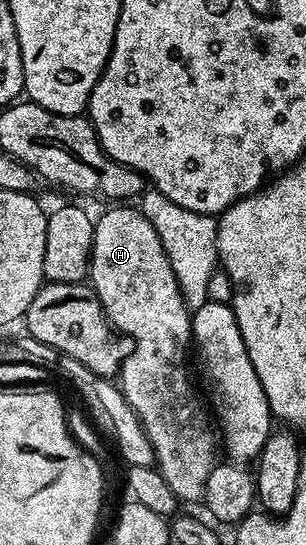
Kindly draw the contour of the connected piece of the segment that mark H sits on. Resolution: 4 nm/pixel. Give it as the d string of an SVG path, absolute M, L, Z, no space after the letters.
M134 205L112 206L115 206L112 210L94 219L89 285L103 305L107 321L120 335L127 335L134 342L131 354L119 368L117 385L133 412L137 412L169 488L184 503L198 498L200 501L209 472L217 464L217 434L208 407L205 402L203 407L187 371L187 349L193 346L192 311L183 299L153 224Z

